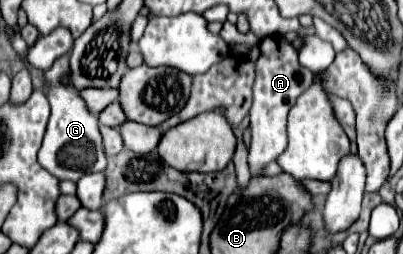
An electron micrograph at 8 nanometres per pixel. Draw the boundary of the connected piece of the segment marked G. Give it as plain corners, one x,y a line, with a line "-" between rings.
69,55
59,57
53,67
45,71
45,97
51,105
51,117
43,139
43,147
39,151
39,163
61,181
79,181
85,173
103,171
107,167
107,155
99,131
99,115
85,105
81,93
71,83
63,83
69,73

